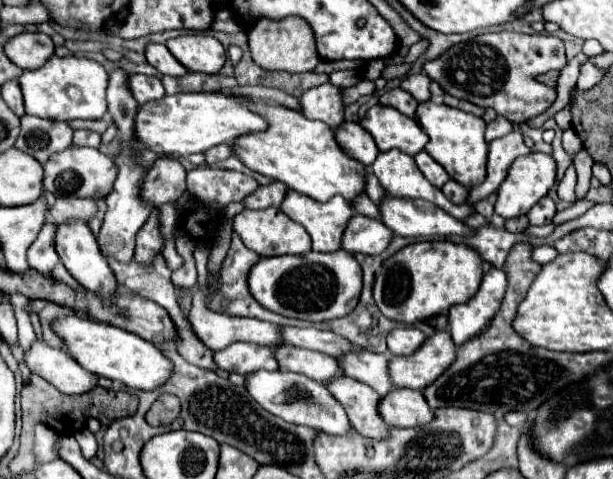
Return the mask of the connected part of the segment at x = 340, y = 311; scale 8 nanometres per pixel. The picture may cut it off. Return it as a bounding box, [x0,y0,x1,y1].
[249,251,361,321]

